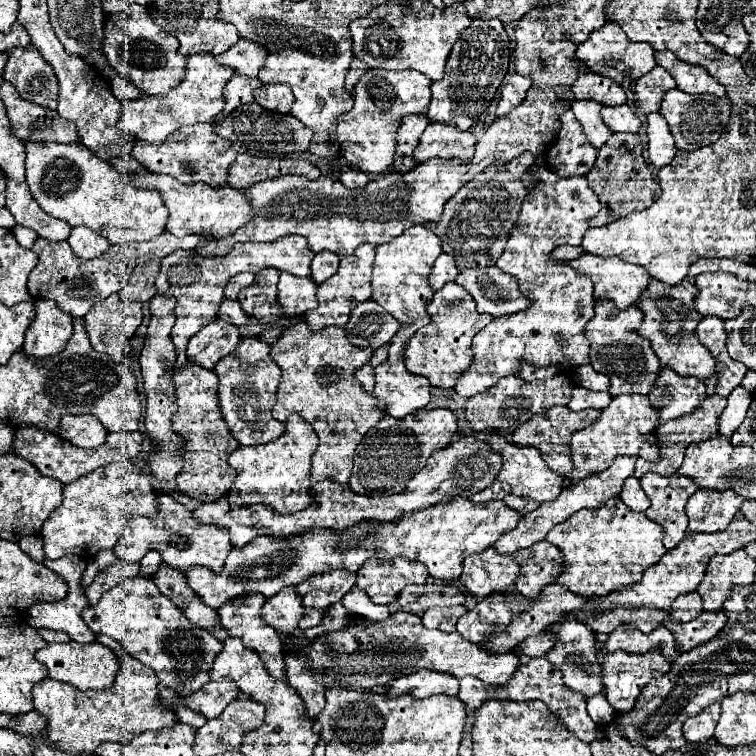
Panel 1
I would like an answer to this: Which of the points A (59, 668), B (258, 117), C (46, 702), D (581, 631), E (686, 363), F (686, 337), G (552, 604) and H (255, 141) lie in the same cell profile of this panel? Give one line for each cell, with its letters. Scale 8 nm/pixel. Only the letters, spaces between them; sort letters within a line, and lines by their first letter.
A
B H
C
D
E F
G

